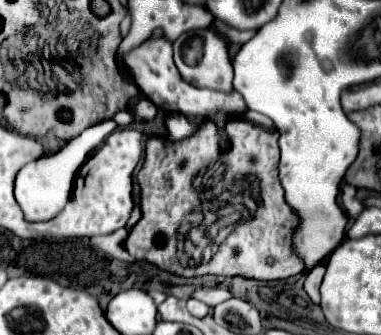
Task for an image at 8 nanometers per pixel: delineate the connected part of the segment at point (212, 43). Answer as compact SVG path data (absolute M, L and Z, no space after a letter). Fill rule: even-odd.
M211 28L201 30L201 38L203 38L203 56L195 66L183 62L182 43L188 40L188 33L182 34L173 42L173 59L181 78L185 78L185 82L197 88L231 92L233 66L227 54L225 40L219 34L215 34Z

